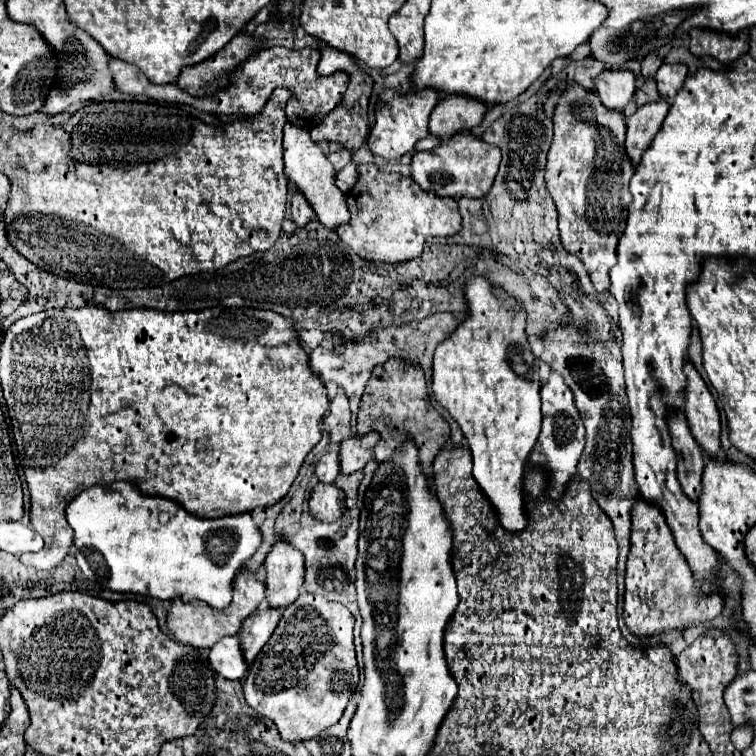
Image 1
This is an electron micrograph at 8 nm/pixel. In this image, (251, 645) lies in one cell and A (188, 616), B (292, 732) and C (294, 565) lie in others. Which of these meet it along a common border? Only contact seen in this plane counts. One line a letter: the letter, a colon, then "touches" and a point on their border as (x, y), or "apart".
A: touches (247, 617)
B: touches (267, 639)
C: touches (273, 607)

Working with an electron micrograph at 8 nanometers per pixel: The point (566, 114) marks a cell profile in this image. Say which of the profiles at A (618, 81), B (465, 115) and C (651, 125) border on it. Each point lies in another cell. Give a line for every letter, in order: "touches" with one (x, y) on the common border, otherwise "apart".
A: touches (604, 105)
B: apart
C: touches (624, 144)

